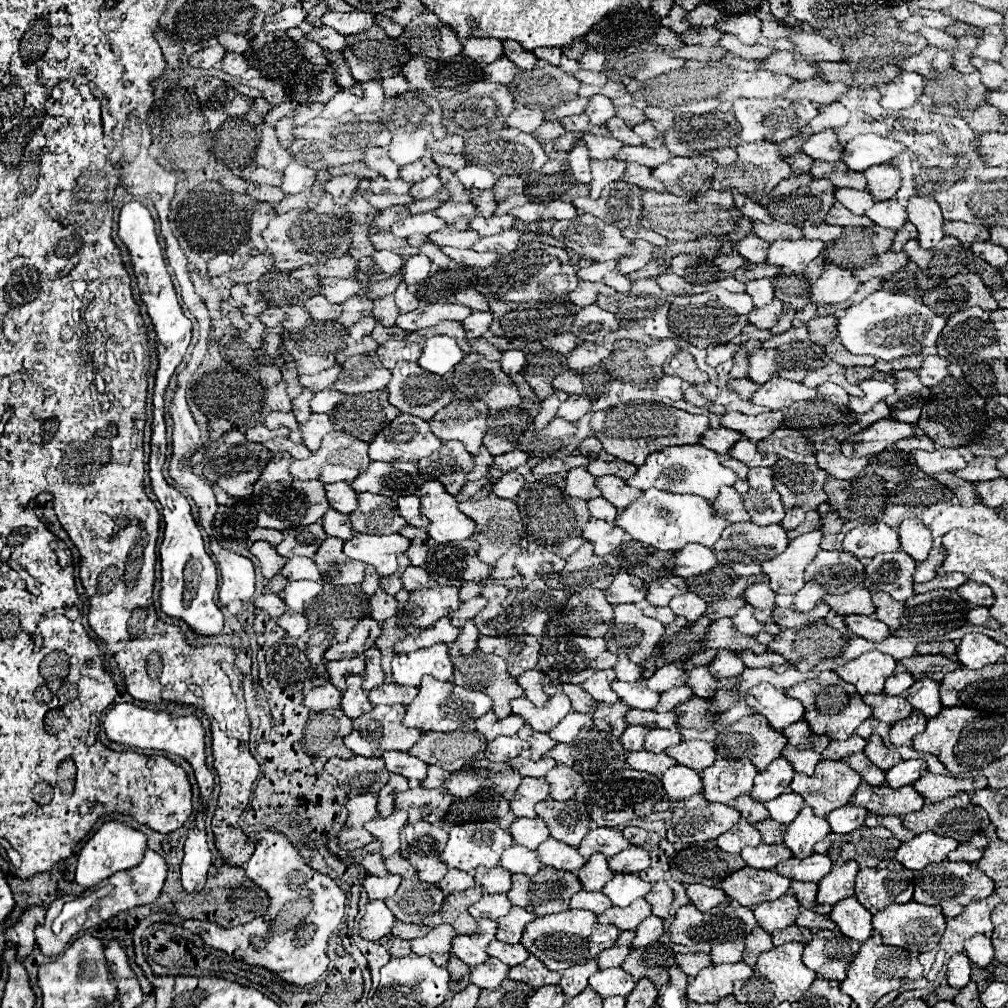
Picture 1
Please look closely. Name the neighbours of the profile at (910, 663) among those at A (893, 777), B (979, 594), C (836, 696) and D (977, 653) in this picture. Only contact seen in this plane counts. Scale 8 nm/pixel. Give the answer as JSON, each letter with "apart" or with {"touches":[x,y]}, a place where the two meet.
{"A":"apart","B":"apart","C":"apart","D":{"touches":[958,662]}}

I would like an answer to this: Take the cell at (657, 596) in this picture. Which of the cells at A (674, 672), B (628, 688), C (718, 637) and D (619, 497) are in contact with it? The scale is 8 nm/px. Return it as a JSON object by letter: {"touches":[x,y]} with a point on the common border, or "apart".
{"A":"apart","B":"apart","C":"apart","D":"apart"}

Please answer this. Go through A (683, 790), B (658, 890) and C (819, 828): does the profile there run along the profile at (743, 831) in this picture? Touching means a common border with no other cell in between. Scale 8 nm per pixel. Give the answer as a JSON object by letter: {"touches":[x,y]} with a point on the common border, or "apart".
{"A":"apart","B":"apart","C":"apart"}

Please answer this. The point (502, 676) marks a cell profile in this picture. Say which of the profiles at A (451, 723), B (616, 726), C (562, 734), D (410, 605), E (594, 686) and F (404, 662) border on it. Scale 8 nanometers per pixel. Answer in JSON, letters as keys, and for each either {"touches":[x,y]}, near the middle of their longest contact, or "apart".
{"A":{"touches":[475,690]},"B":"apart","C":"apart","D":"apart","E":"apart","F":{"touches":[453,668]}}

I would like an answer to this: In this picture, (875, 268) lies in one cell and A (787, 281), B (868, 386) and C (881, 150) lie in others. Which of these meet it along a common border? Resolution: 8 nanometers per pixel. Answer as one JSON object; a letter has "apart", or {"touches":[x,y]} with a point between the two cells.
{"A":"apart","B":"apart","C":"apart"}

